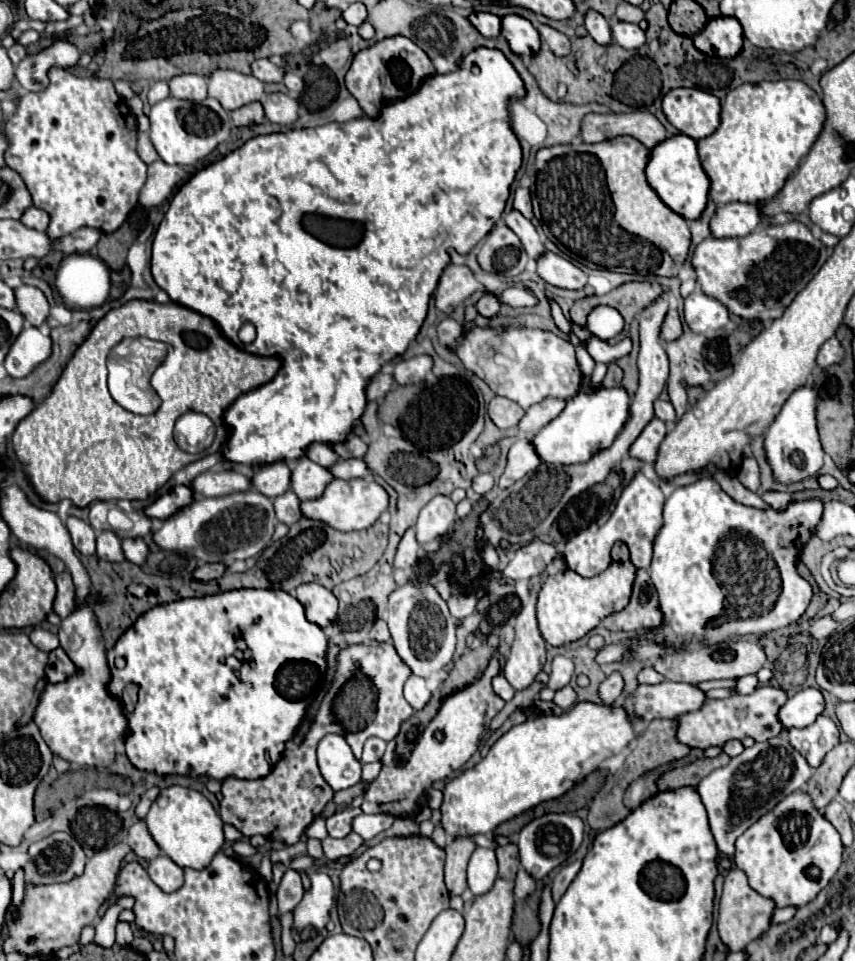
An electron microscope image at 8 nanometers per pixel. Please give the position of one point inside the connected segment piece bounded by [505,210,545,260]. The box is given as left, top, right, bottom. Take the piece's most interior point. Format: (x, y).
(515, 220)

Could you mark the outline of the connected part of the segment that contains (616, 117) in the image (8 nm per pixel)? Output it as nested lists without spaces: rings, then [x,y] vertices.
[[[641,110],[625,114],[589,112],[581,120],[581,140],[585,144],[597,144],[623,134],[637,138],[647,148],[653,148],[653,144],[659,144],[667,136],[663,124],[651,112]]]

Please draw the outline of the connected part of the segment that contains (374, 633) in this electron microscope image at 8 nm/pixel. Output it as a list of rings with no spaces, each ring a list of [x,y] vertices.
[[[377,618],[375,624],[373,624],[373,628],[371,628],[371,632],[369,632],[369,636],[371,636],[373,640],[391,640],[391,634],[389,634],[389,628],[387,628],[387,622],[381,620],[381,618]]]

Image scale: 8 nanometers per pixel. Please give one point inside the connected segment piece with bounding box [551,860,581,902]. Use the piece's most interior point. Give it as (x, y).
(563, 878)

